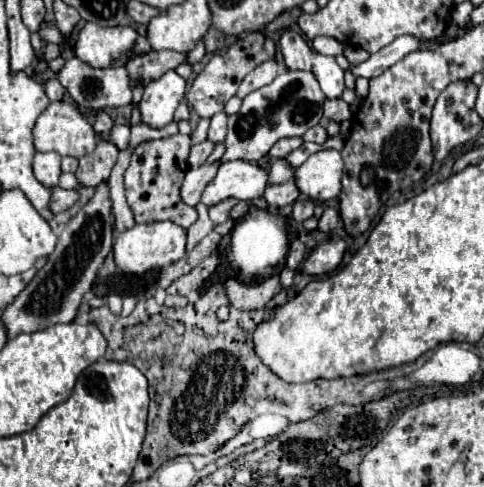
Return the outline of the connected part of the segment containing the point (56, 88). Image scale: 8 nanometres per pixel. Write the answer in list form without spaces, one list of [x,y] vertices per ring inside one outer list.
[[[50,78],[46,84],[44,84],[44,90],[46,90],[46,94],[50,96],[50,100],[54,102],[54,100],[60,100],[62,96],[64,96],[64,86],[56,80],[56,78]]]

